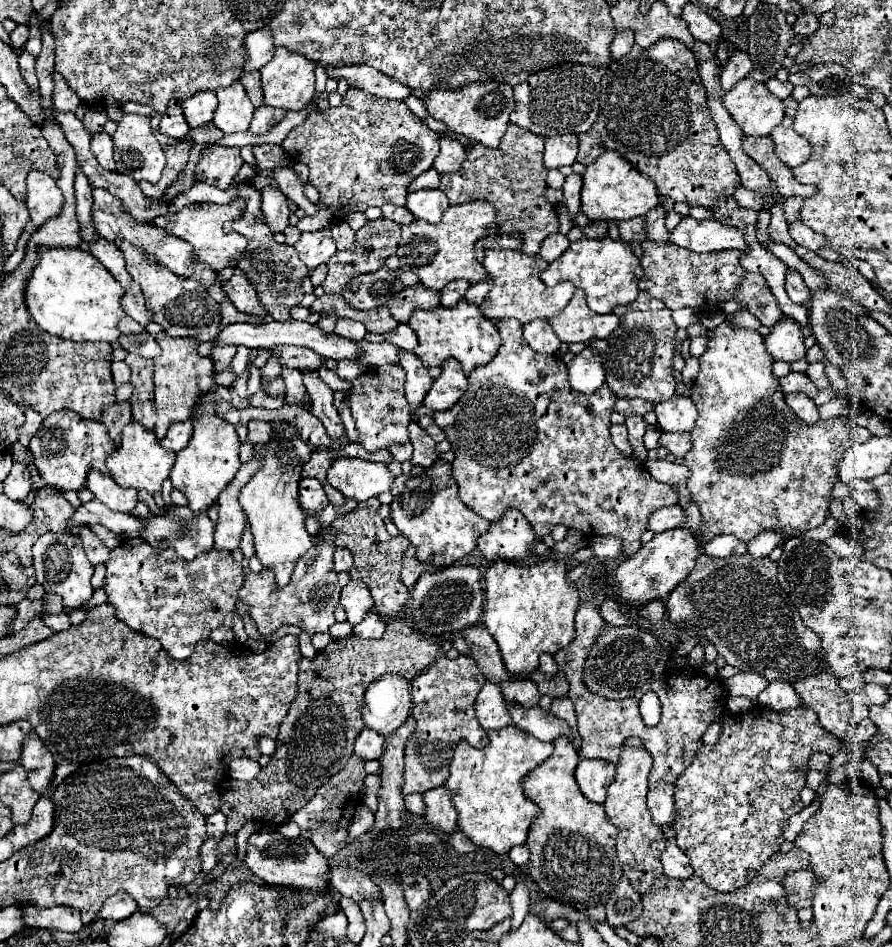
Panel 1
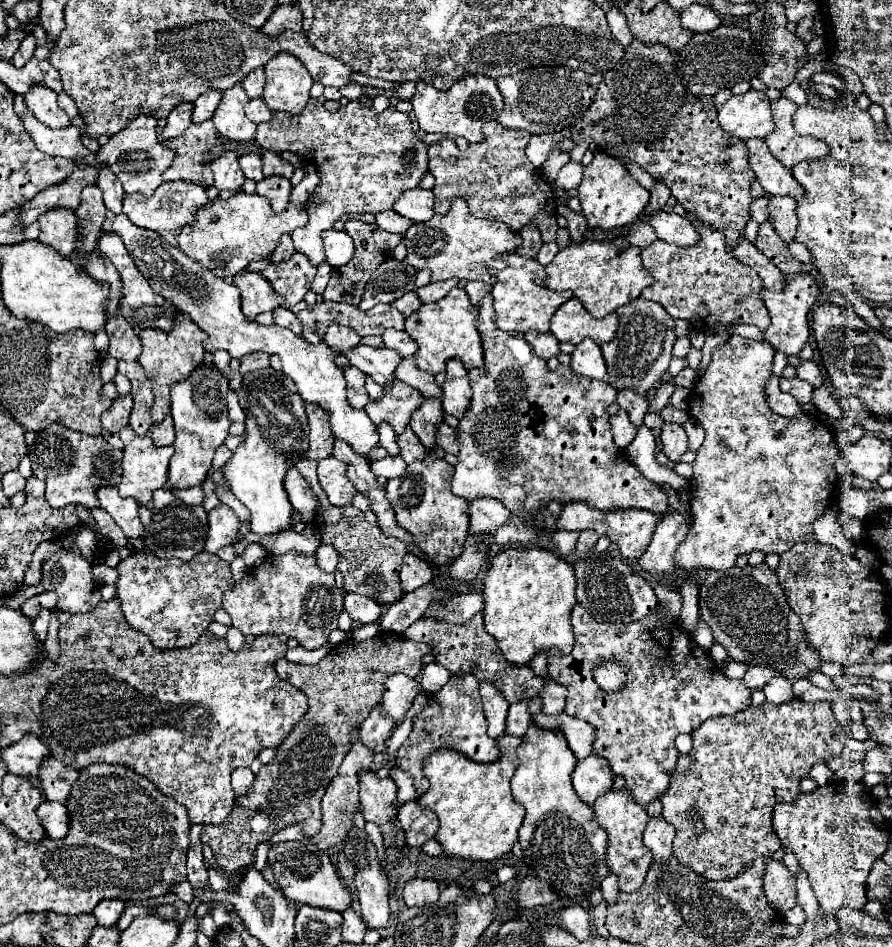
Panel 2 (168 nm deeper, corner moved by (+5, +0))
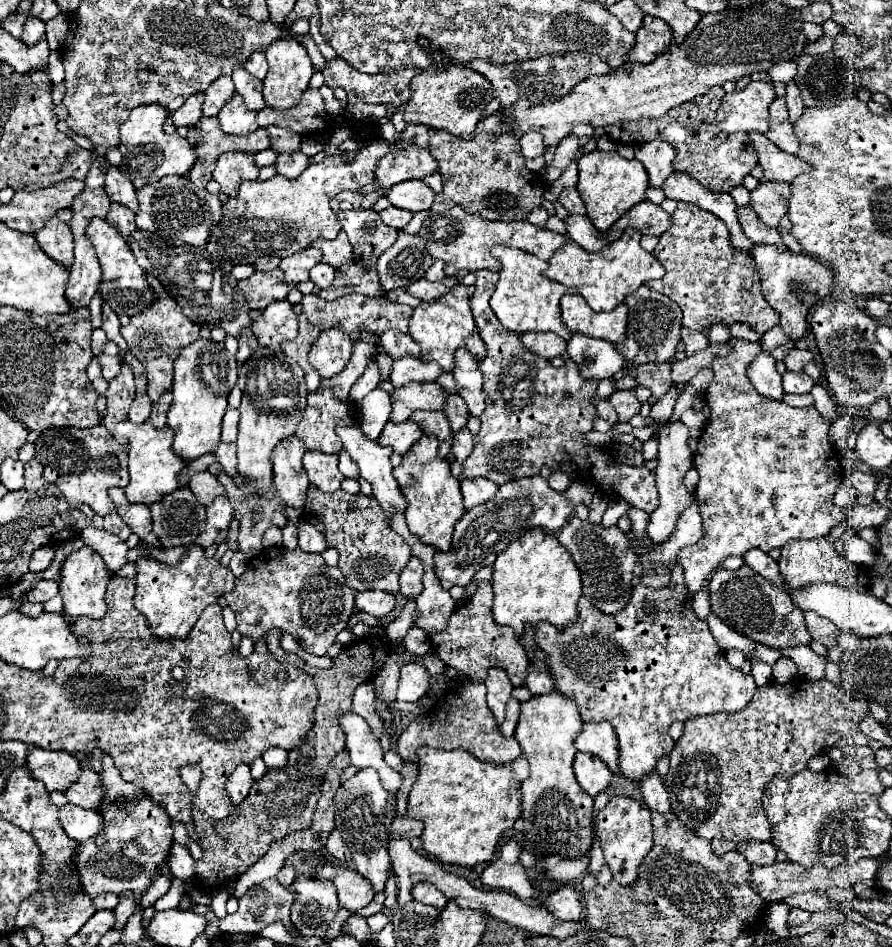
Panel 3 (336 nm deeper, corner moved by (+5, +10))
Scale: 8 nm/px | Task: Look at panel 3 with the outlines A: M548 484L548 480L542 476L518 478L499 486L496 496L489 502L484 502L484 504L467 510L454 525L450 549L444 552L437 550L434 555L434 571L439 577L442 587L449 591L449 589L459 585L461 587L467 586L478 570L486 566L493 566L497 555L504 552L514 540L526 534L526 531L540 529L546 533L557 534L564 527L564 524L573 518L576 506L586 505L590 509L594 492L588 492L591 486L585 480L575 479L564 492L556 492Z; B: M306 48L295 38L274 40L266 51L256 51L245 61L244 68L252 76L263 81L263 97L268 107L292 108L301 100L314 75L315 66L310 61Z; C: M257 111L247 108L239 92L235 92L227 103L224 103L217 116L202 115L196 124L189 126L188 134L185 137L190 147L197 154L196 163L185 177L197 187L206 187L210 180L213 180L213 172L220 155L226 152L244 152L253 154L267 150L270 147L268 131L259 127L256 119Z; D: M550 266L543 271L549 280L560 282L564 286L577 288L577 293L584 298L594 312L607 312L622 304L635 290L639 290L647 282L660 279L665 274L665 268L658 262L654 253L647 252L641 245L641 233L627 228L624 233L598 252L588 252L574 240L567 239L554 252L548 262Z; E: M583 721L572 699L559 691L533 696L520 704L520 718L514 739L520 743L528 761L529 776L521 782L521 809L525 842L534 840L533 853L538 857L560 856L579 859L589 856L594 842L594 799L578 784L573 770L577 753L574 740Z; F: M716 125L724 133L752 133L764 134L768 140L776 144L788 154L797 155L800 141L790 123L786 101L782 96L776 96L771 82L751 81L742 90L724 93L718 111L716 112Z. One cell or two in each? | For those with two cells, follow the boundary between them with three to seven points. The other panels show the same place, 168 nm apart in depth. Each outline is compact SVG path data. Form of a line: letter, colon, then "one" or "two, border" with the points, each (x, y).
A: one
B: two, border (265, 51), (267, 71), (263, 80)
C: two, border (217, 116), (219, 126), (228, 134), (243, 135), (259, 127)
D: one
E: one
F: two, border (777, 96), (768, 107), (769, 125), (765, 134)

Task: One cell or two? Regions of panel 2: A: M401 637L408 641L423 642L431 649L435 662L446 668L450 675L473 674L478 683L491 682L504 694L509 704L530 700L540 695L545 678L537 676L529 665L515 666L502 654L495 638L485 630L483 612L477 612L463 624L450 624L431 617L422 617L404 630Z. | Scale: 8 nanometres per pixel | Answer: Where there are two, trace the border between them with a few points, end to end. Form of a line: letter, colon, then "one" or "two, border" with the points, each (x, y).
A: one

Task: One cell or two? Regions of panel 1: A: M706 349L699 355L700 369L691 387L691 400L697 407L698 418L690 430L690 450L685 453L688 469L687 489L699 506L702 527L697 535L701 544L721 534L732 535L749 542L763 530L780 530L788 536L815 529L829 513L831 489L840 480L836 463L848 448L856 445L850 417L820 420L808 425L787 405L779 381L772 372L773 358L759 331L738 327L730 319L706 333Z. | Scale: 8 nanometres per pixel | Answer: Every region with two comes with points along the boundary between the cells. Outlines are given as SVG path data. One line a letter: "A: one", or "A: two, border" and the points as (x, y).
A: one

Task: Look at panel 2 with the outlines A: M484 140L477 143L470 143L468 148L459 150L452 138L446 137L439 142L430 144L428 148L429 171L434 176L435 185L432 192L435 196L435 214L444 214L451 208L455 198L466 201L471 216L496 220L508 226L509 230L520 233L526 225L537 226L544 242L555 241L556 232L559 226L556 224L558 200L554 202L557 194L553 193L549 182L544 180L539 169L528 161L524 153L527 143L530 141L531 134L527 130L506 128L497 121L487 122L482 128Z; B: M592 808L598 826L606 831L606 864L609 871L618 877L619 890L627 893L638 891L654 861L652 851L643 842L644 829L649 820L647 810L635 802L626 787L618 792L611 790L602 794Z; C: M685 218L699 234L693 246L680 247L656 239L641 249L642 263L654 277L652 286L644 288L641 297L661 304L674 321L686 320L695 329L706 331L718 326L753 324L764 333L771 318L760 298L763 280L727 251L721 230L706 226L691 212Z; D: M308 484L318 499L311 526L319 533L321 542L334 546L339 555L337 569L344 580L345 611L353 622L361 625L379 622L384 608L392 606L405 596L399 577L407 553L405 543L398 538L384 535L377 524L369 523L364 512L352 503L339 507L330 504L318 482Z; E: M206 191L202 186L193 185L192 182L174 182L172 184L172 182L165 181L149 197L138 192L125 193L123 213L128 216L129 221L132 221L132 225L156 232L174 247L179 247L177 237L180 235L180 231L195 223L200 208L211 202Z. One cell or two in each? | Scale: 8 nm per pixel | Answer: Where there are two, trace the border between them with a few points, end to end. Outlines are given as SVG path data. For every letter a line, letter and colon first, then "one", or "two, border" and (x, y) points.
A: one
B: one
C: one
D: two, border (345, 593), (353, 592), (371, 597), (384, 607)
E: one

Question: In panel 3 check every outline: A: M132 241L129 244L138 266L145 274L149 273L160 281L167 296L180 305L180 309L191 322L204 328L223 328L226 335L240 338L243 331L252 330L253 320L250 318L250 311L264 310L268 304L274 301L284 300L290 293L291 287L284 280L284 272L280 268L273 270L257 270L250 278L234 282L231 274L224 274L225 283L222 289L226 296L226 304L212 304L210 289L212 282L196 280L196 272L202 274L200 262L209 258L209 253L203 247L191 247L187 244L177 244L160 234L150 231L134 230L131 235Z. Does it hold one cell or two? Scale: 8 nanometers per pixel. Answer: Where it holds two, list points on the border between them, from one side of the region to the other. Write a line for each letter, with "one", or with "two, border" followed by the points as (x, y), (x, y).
A: two, border (235, 282), (245, 302), (251, 308)

